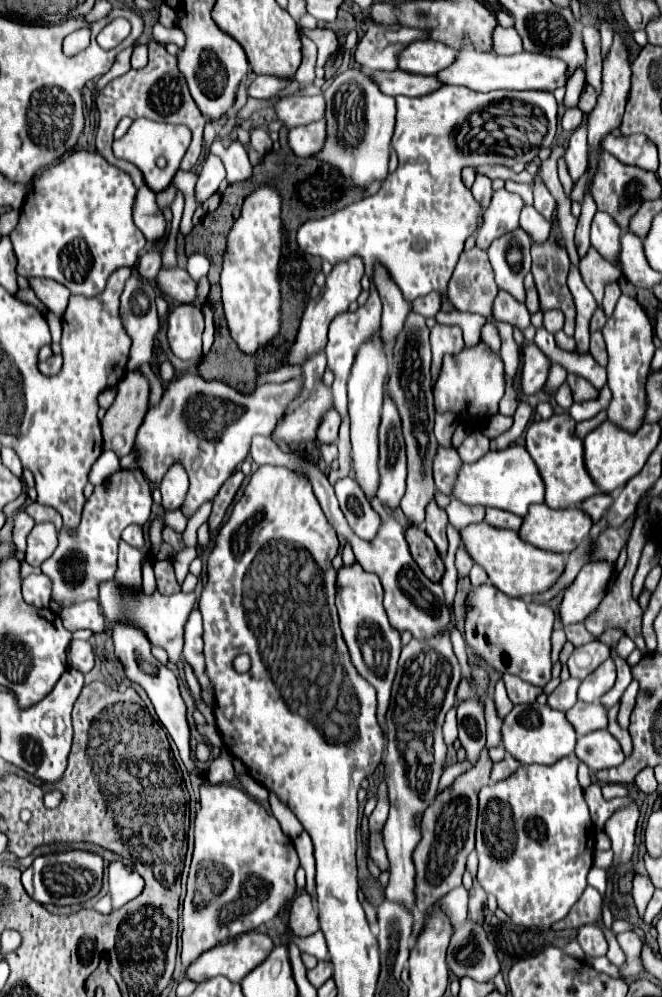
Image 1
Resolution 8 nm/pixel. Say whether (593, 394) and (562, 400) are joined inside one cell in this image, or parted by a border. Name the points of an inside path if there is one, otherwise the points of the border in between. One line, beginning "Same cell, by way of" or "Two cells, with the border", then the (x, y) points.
Two cells, with the border (565, 383), (567, 383), (569, 385), (569, 388), (571, 389), (574, 403)

